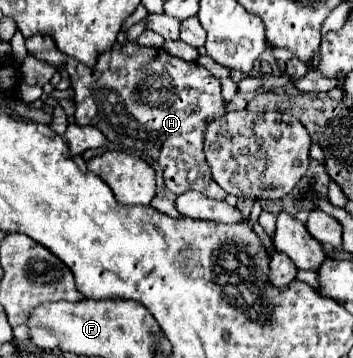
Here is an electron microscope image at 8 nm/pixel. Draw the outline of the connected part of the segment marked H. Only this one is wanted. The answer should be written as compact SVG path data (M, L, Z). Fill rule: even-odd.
M34 34L26 38L26 50L36 60L42 60L52 66L58 66L58 64L66 66L72 86L80 88L76 90L76 98L74 98L76 124L96 126L112 144L124 146L132 154L140 152L150 156L156 164L160 164L164 172L164 182L176 196L188 190L198 190L214 200L226 198L224 188L220 188L214 182L210 174L210 166L204 158L204 130L208 128L210 122L226 114L226 104L220 96L220 82L206 68L202 68L196 62L178 60L168 52L164 52L162 48L148 48L136 42L114 44L114 48L106 50L104 56L100 56L96 70L82 68L82 64L78 64L76 60L70 60L70 56L62 56L62 52L54 48L54 40L50 40L50 36L46 34Z

